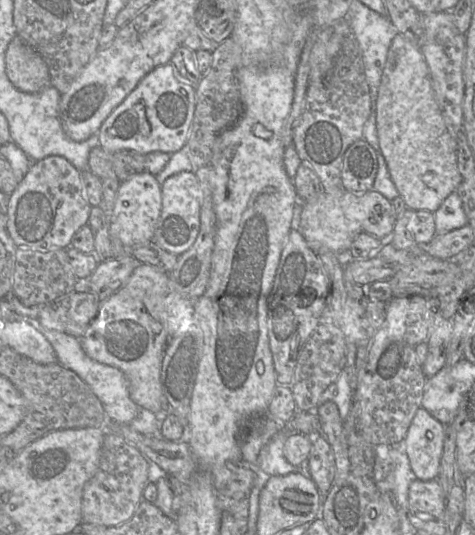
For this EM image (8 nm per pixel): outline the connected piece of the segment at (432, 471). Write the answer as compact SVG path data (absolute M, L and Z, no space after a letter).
M420 407L402 442L402 449L408 456L414 480L437 479L443 443L444 426Z

